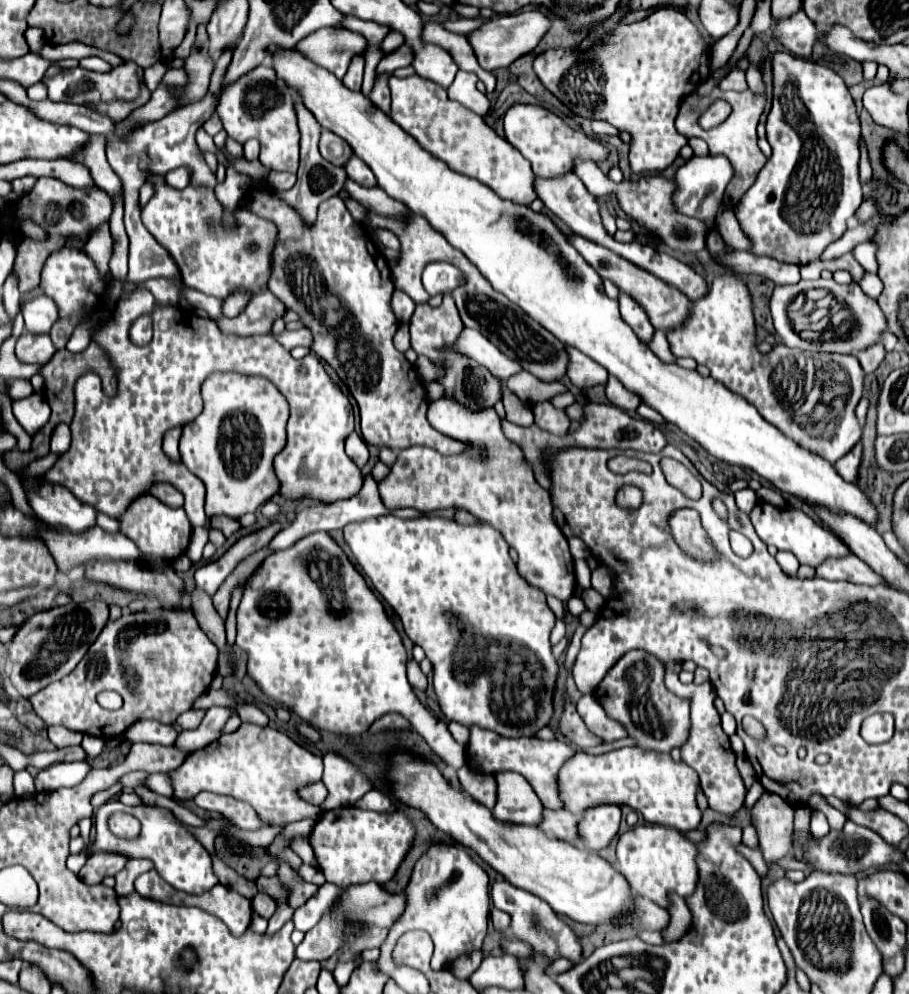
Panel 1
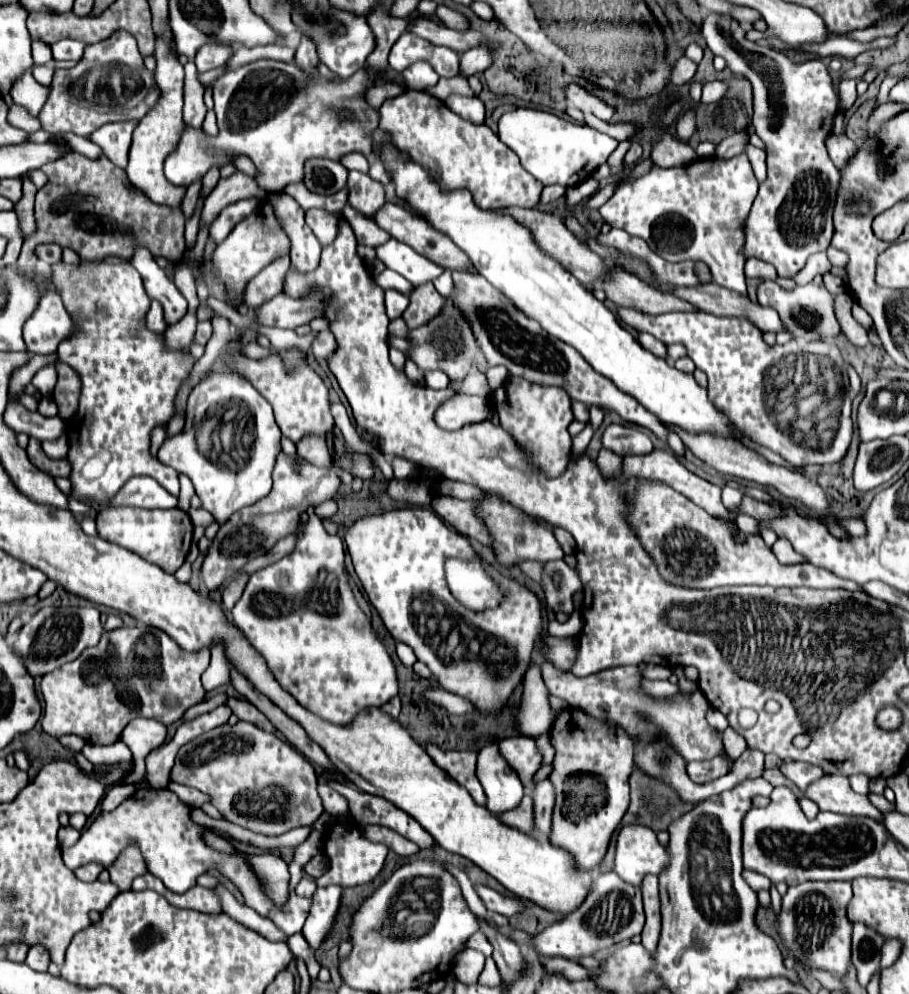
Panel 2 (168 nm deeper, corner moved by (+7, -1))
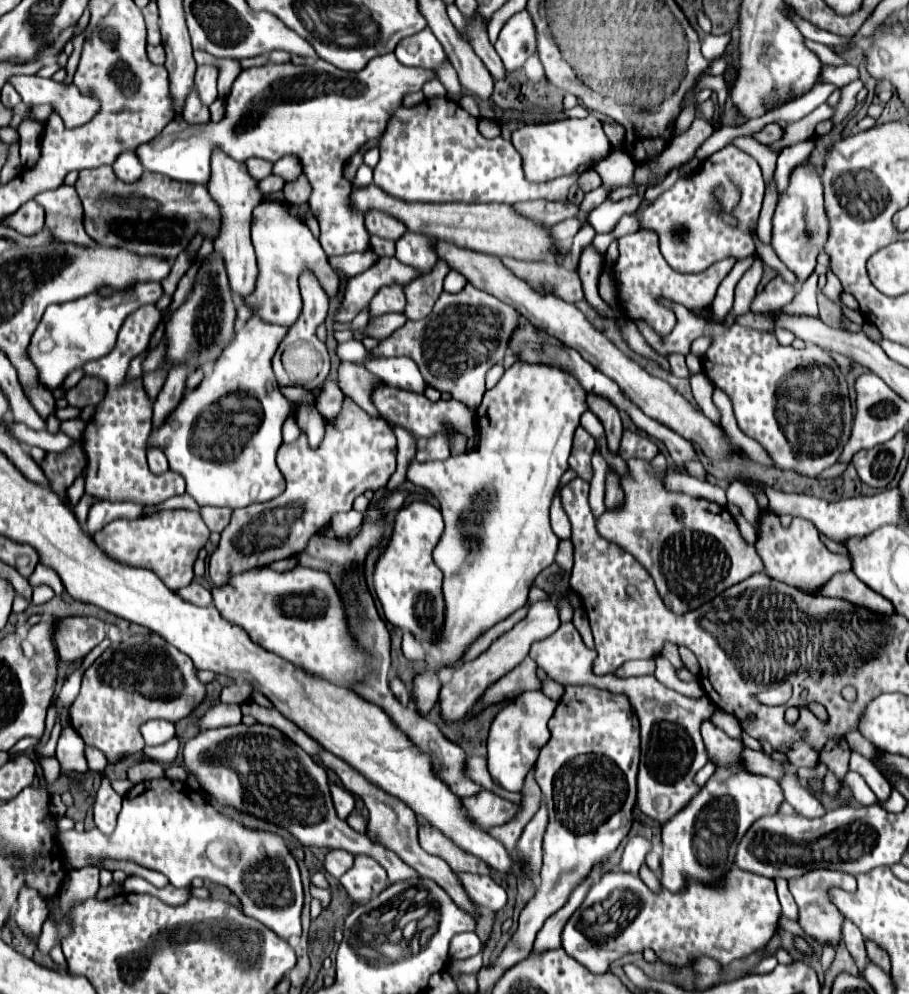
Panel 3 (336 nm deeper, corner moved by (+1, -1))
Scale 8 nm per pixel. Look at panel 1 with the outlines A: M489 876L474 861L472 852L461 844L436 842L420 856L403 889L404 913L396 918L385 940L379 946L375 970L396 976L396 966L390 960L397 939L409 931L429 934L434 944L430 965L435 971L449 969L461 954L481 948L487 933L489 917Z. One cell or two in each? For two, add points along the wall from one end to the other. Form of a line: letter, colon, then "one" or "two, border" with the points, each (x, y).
A: one

